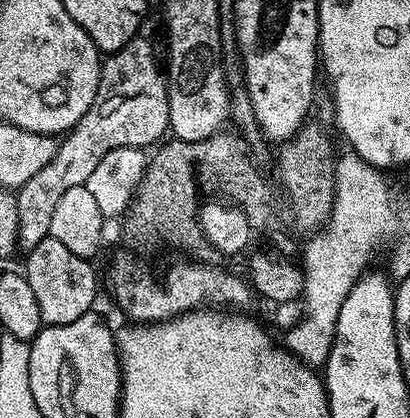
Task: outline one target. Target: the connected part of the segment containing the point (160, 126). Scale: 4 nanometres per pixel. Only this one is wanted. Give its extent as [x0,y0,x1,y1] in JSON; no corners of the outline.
[16,35,169,251]

